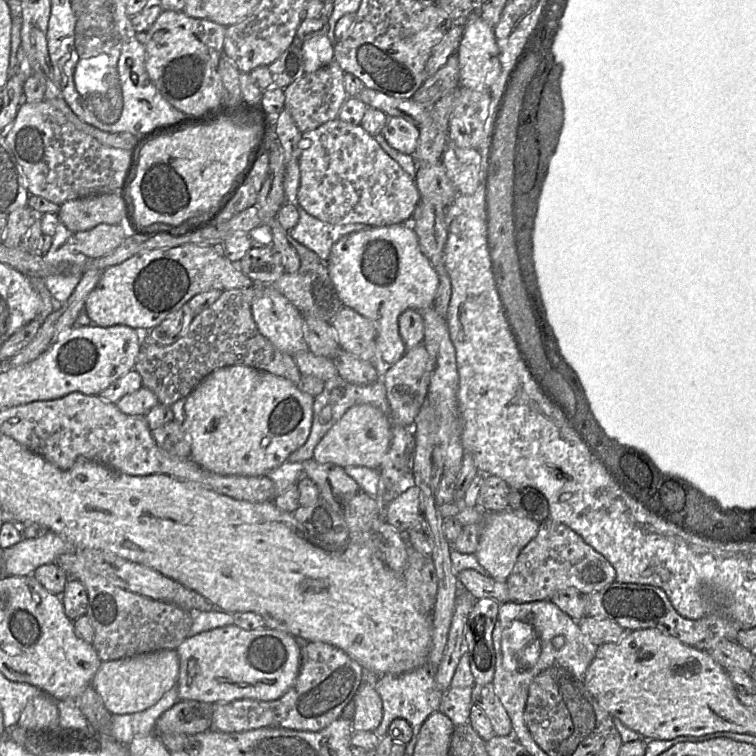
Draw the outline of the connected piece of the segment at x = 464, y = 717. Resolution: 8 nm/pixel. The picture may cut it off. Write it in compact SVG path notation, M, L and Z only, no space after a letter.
M472 686L449 687L443 692L439 710L445 714L455 727L470 723Z

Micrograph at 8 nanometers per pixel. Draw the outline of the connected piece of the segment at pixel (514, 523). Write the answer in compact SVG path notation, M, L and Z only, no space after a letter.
M462 506L455 518L462 526L481 524L482 533L474 554L489 576L498 582L506 582L521 550L537 535L540 527L538 521L509 509L488 511L479 506Z

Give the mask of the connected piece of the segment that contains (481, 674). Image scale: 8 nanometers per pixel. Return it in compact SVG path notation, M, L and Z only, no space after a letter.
M492 598L477 599L467 618L464 640L475 684L493 682L496 653L492 633L500 605Z

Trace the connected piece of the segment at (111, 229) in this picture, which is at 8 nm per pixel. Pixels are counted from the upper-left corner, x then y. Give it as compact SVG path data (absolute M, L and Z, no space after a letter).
M99 224L75 233L75 249L89 259L100 258L116 249L126 236L127 232L120 224Z

